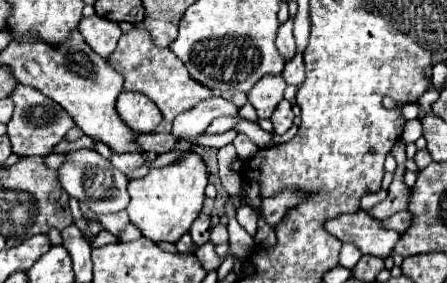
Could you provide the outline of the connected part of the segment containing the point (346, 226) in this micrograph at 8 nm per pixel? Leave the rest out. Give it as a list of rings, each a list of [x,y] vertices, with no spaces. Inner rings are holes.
[[[364,211],[326,219],[324,229],[338,241],[356,245],[362,255],[374,255],[382,259],[392,253],[398,241],[398,233],[382,229],[382,223],[370,219],[370,215]]]

